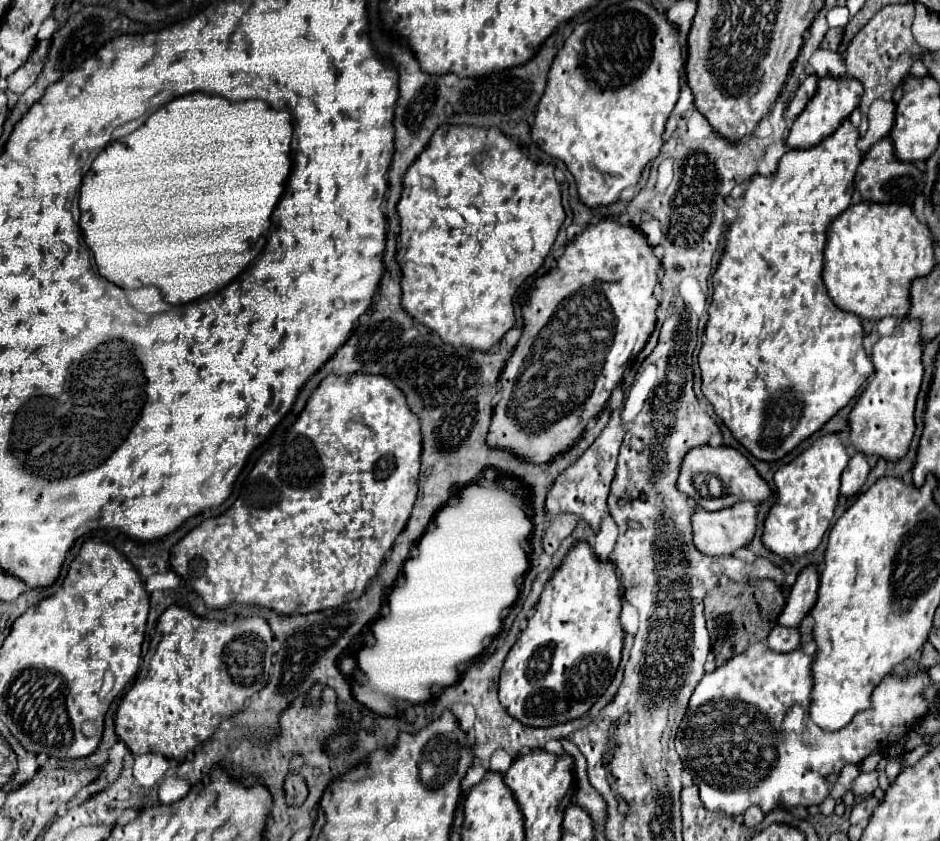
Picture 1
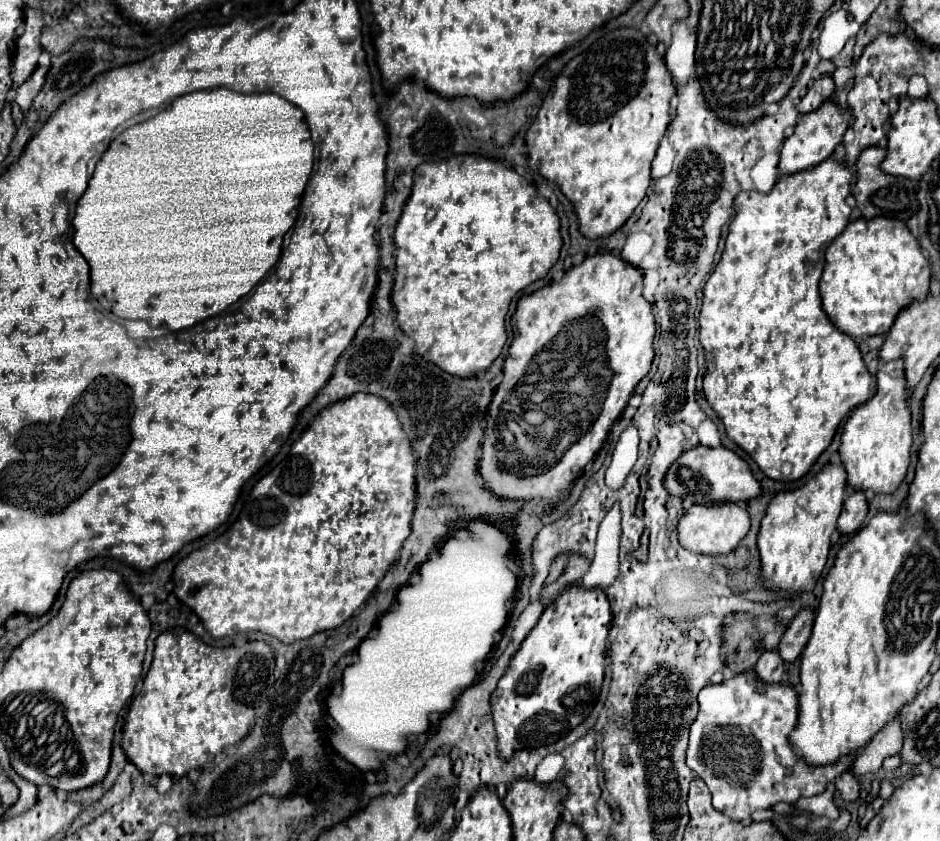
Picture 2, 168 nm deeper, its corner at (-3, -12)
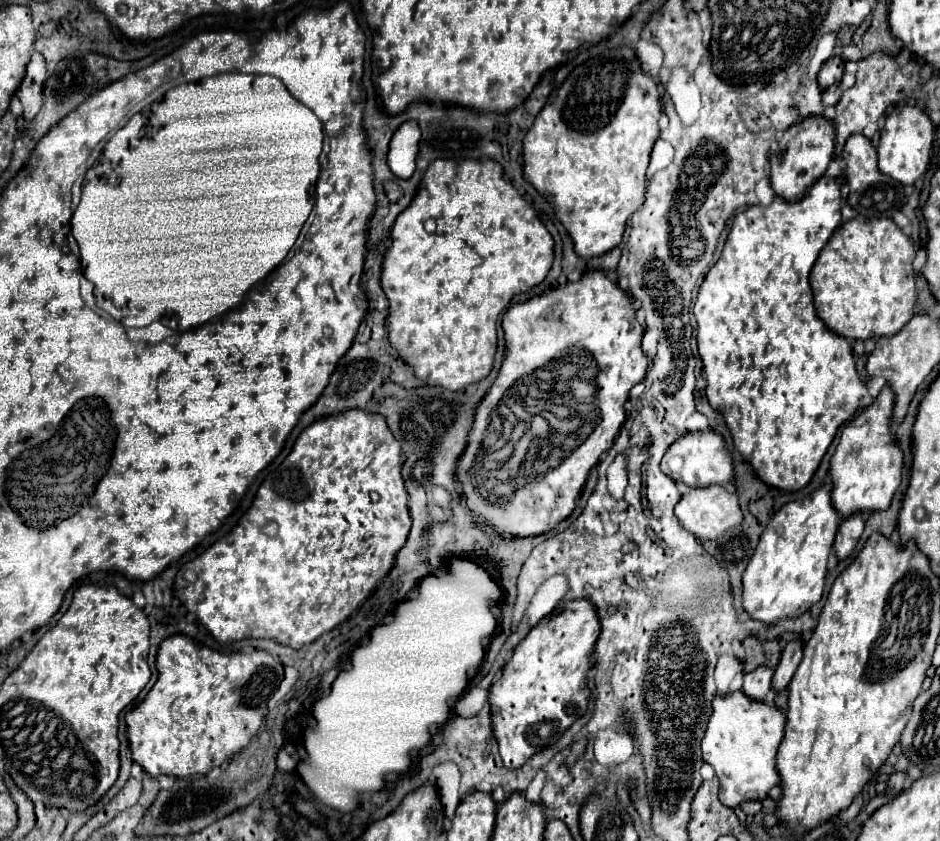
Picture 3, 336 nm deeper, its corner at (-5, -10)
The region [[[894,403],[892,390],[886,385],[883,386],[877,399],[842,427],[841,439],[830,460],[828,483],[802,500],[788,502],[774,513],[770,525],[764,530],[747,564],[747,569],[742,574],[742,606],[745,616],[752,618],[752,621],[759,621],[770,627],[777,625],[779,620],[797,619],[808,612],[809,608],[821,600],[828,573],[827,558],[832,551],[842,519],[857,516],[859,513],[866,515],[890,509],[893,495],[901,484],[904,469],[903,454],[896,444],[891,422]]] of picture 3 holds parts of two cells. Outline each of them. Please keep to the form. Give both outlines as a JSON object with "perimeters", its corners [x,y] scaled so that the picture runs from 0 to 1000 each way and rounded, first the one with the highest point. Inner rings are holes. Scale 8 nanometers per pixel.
{"perimeters":[[[[939,459],[933,474],[912,491],[912,493],[896,508],[893,528],[886,540],[882,554],[882,572],[885,577],[884,595],[885,602],[890,606],[894,617],[912,614],[914,610],[921,612],[926,609],[947,605],[950,589],[953,586],[960,572],[962,558],[961,540],[951,521],[951,510],[948,502],[949,483],[952,479],[952,471],[945,459]]],[[[879,574],[853,595],[838,597],[819,618],[813,630],[795,677],[789,683],[789,721],[793,732],[813,743],[824,744],[829,737],[848,736],[871,717],[877,703],[882,659],[896,617],[885,602],[885,577]]]]}

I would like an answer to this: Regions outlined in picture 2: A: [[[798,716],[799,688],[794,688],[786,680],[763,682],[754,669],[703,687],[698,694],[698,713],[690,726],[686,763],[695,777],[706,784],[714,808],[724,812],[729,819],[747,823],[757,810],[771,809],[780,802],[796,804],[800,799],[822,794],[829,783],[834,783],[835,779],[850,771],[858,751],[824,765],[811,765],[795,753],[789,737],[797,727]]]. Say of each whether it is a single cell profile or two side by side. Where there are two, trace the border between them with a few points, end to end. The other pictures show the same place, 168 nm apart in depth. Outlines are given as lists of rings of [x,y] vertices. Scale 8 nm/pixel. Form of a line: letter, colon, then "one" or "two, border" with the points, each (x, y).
A: one

